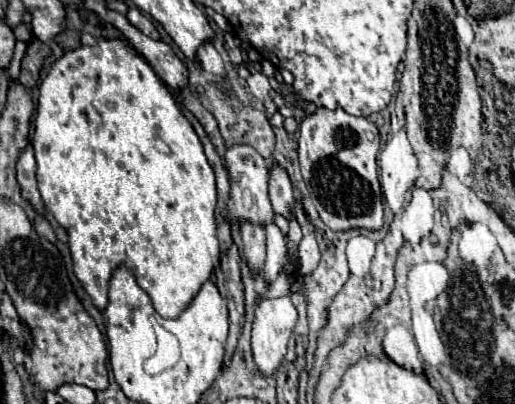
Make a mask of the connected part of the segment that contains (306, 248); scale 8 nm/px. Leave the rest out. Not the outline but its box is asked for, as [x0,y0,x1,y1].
[299,221,319,275]

